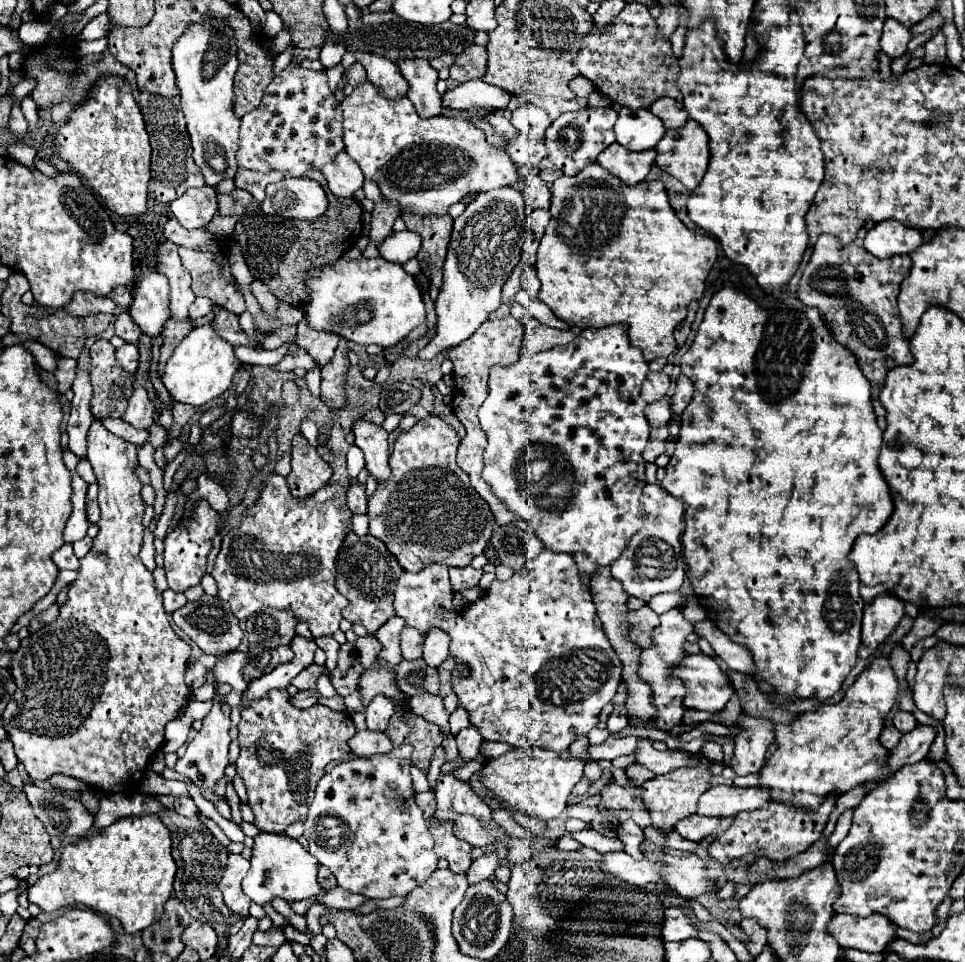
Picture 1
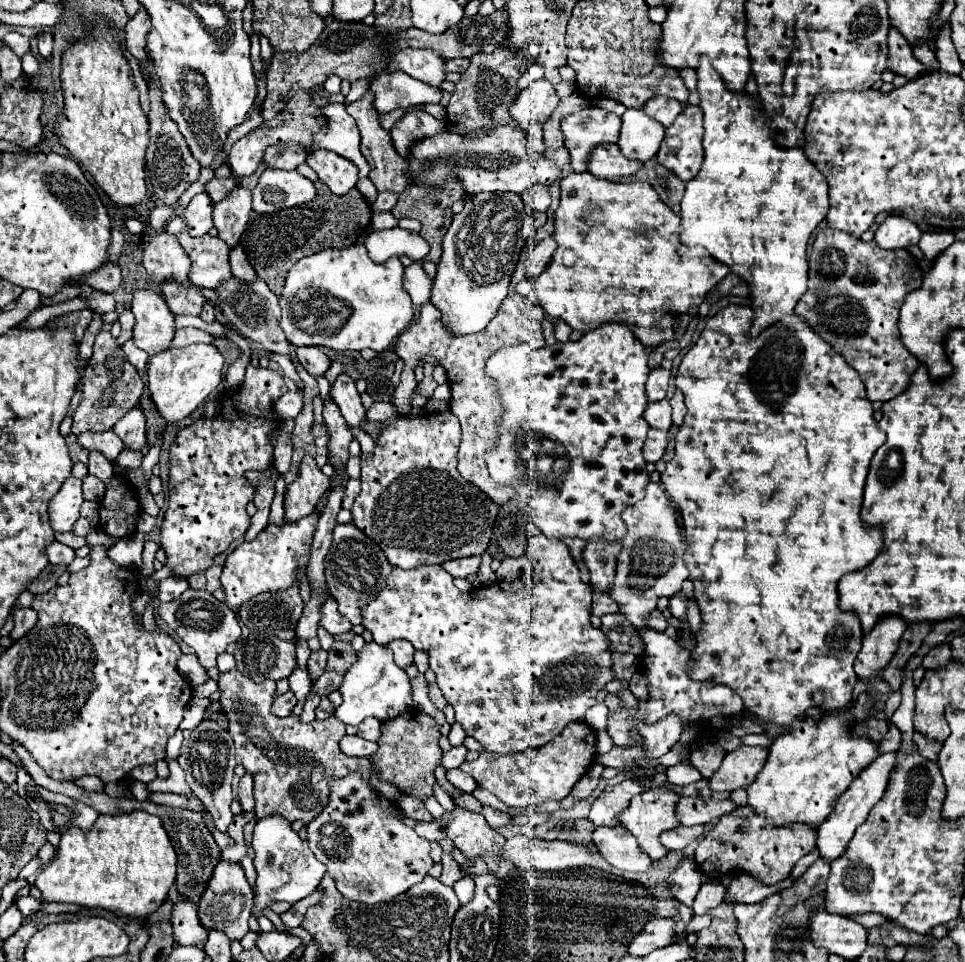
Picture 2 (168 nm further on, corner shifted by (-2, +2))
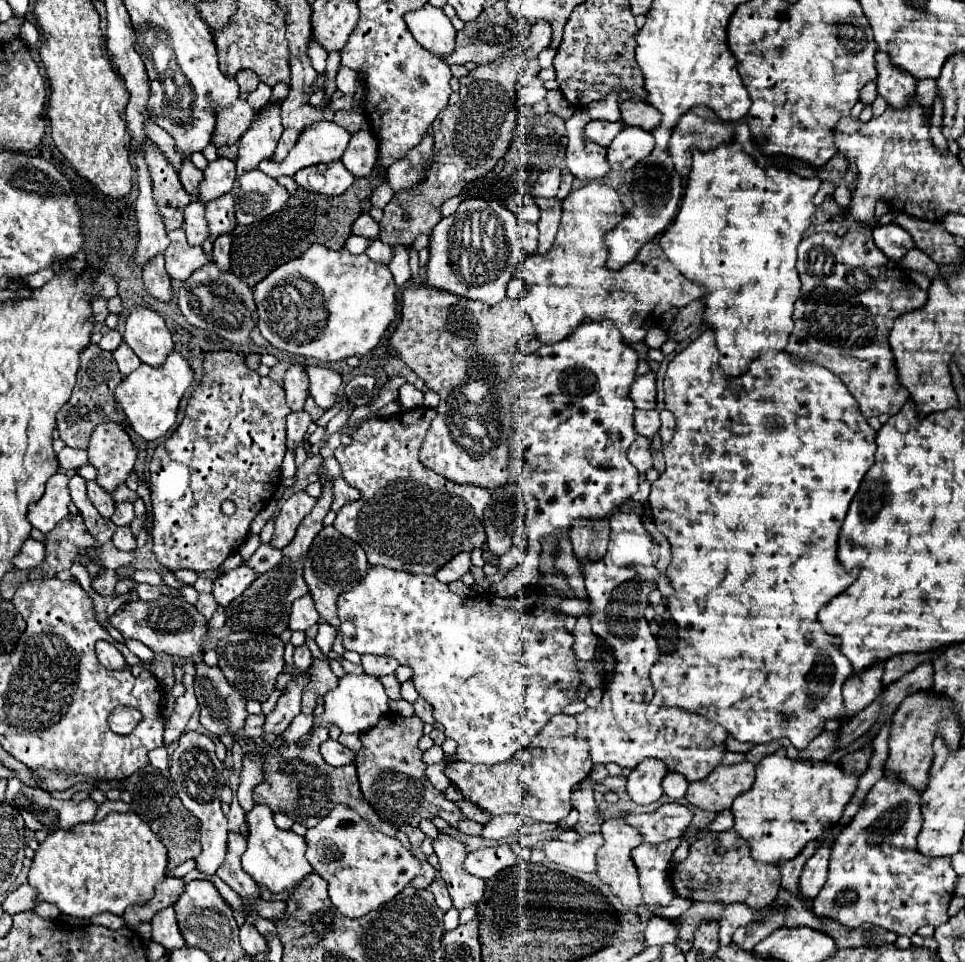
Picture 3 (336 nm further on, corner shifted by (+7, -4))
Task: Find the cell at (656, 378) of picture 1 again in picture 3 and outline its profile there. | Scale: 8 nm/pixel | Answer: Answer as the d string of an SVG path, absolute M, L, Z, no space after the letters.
M648 372L644 376L638 376L632 384L630 398L634 406L640 410L656 408L656 374Z

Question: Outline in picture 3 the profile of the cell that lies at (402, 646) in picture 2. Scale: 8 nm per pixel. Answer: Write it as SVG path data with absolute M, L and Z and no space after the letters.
M362 656L362 668L366 674L374 674L374 676L386 676L386 674L394 674L394 670L398 668L398 660L394 658L386 658L386 656Z

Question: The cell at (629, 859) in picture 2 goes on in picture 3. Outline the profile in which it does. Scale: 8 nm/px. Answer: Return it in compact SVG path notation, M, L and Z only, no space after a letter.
M588 834L574 844L566 844L560 840L550 840L542 846L546 858L554 864L568 866L580 872L596 870L596 850L602 846L602 834Z

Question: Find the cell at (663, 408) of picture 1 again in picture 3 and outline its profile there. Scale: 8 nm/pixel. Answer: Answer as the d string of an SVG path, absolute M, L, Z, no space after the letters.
M636 410L634 414L634 428L640 436L652 438L660 430L660 416L658 410Z

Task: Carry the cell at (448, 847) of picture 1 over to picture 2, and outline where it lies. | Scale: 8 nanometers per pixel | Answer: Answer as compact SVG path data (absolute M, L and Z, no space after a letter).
M443 838L443 840L439 840L439 846L443 848L443 874L441 874L441 882L443 884L447 884L447 886L453 886L457 880L461 880L463 878L463 868L455 862L455 858L453 858L453 850L455 850L455 846L453 846L453 842L451 840L447 840L447 838Z

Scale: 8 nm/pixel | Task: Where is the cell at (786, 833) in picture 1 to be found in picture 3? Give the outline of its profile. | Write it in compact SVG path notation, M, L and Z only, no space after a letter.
M734 830L720 834L708 832L690 846L690 854L686 860L672 860L670 866L674 892L680 898L688 898L694 902L742 902L752 910L760 910L776 898L780 888L780 868L754 862L754 858L750 858L750 850L746 850L746 842L742 842L742 838L734 834Z

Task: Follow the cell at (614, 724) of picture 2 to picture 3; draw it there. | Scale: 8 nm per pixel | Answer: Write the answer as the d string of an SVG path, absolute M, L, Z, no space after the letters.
M614 512L610 518L610 542L606 554L598 562L590 562L580 566L580 574L586 582L586 596L590 600L590 624L592 632L602 638L616 660L616 666L612 670L612 680L604 684L602 688L602 702L596 708L588 708L582 714L576 714L578 730L576 736L590 742L590 760L594 764L608 764L614 762L622 768L634 770L642 760L656 758L662 760L668 768L668 772L682 774L688 782L704 780L714 768L722 764L724 752L726 752L726 730L718 726L716 722L702 722L702 718L694 718L694 714L686 714L686 710L660 710L656 714L648 714L650 698L654 696L654 688L650 686L650 668L658 660L658 644L656 638L650 632L650 626L644 618L644 610L648 606L648 592L656 588L656 580L660 572L656 570L658 560L658 544L648 536L648 532L642 526L642 518L638 514L626 514L626 512Z

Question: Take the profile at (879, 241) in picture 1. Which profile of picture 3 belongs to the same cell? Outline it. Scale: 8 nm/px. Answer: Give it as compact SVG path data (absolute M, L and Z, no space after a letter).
M894 222L874 228L872 236L874 236L874 244L882 250L882 254L886 254L894 262L898 262L908 250L914 248L912 236Z

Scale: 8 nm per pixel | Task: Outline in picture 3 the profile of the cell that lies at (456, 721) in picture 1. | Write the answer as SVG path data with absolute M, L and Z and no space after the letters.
M432 746L430 750L426 750L424 752L424 764L438 764L438 762L442 762L444 760L444 752L442 752L442 748L440 746Z

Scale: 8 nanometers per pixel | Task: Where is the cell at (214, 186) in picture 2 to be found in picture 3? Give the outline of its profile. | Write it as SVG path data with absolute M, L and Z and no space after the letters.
M184 160L178 174L180 174L180 182L182 182L184 190L194 198L194 194L196 194L194 186L198 186L198 182L202 180L202 170L198 170L190 160Z

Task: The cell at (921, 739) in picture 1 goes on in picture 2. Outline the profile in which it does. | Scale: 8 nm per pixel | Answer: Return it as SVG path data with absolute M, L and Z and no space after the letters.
M887 752L881 754L877 760L873 760L867 768L863 768L863 772L853 780L851 788L847 788L847 792L843 796L839 796L831 816L817 828L817 848L821 852L821 856L825 860L835 860L837 856L843 854L843 848L847 846L847 840L851 840L855 828L859 824L863 824L863 820L867 818L869 810L879 802L879 798L883 796L887 784L889 784L889 776L891 772L897 768L897 758L899 752Z

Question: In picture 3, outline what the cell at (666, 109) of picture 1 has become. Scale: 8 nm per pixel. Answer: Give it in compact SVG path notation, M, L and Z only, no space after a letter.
M626 98L620 102L620 120L626 126L638 126L638 128L650 132L650 130L654 130L654 126L658 126L660 114L644 100Z

